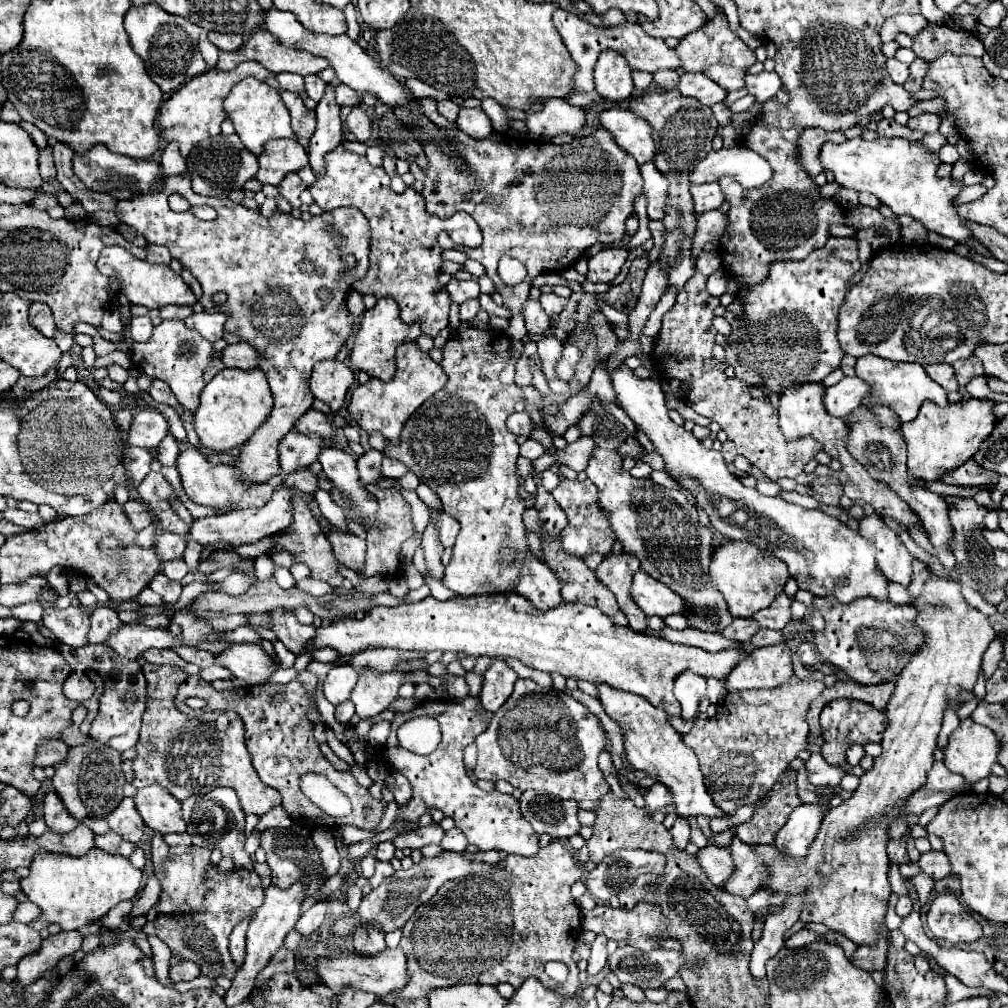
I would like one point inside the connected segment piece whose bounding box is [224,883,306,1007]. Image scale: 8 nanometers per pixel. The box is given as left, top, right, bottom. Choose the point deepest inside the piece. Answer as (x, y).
(281, 909)

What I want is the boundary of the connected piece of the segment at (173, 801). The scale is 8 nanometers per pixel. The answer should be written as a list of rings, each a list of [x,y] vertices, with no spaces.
[[[148,785],[136,791],[136,809],[144,823],[158,833],[182,833],[186,823],[182,819],[180,801],[168,793],[162,785]]]

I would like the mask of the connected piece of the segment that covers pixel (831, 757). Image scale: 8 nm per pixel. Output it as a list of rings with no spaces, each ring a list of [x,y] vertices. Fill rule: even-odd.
[[[836,699],[830,701],[822,713],[820,713],[820,729],[822,729],[822,757],[830,765],[844,765],[846,763],[846,751],[852,745],[860,743],[870,743],[882,741],[882,733],[886,729],[886,713],[874,709],[872,705],[864,701],[854,701],[854,699]]]

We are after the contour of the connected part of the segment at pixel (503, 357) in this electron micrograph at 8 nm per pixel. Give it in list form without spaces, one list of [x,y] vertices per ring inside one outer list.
[[[476,327],[458,331],[444,345],[442,369],[448,375],[448,383],[440,393],[430,397],[430,401],[422,403],[414,411],[414,415],[406,421],[400,443],[392,445],[386,441],[386,457],[398,459],[410,471],[418,475],[418,479],[430,489],[434,489],[444,503],[446,511],[460,521],[460,533],[454,543],[452,561],[444,573],[444,585],[458,595],[482,595],[488,591],[510,591],[518,581],[518,565],[522,565],[522,553],[526,553],[526,529],[522,523],[524,501],[518,497],[518,467],[516,461],[520,457],[518,443],[512,433],[506,429],[506,419],[514,413],[514,403],[522,399],[522,391],[516,385],[502,385],[498,373],[508,365],[512,357],[510,339],[500,333],[480,331]]]

